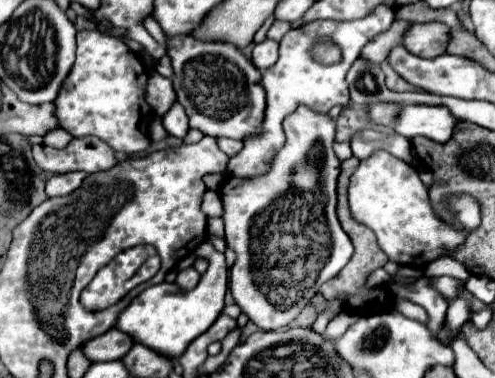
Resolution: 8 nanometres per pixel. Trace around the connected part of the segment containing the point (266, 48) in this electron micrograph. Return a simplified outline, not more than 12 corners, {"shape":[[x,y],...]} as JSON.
{"shape":[[266,39],[252,51],[256,69],[272,67],[278,61],[278,43]]}

